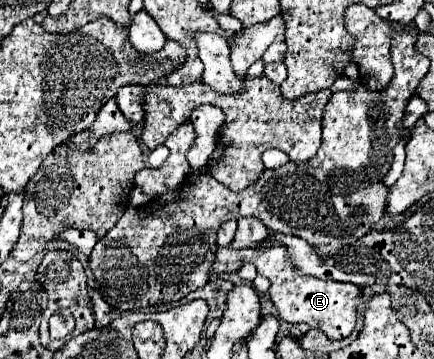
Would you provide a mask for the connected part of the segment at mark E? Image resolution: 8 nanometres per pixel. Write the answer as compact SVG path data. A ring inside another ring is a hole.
M223 247L217 249L215 261L209 269L209 275L221 275L221 273L233 273L239 271L245 263L253 263L257 267L257 273L267 277L271 281L269 299L279 311L279 317L287 323L307 323L311 329L321 329L329 339L345 339L351 335L355 327L355 307L361 301L361 289L357 285L349 283L337 283L337 281L321 281L313 277L301 277L289 261L285 261L283 249L233 249Z

